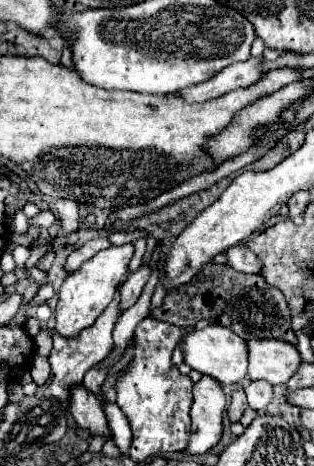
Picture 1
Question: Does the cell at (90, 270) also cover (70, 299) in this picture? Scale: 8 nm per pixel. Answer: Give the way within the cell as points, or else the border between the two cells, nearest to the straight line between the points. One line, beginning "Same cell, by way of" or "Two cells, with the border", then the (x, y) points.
Same cell, by way of (72, 304), (67, 300)

